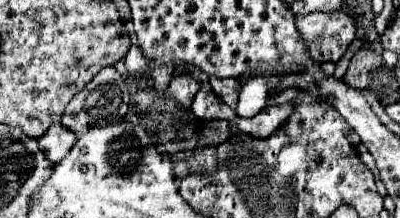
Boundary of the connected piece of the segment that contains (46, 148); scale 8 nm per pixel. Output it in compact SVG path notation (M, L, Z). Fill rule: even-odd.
M62 124L50 126L48 134L38 140L40 150L52 164L58 164L72 150L74 144L76 144L76 134L70 134L70 130L62 130Z

